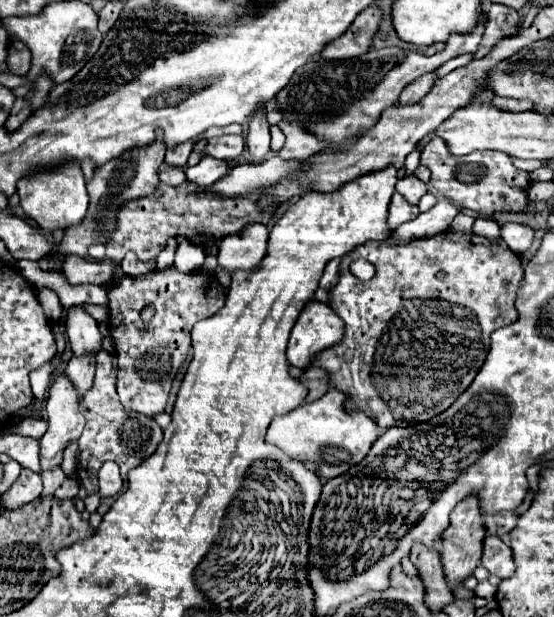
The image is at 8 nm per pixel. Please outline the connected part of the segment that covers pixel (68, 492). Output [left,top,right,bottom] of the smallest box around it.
[57,478,79,498]

